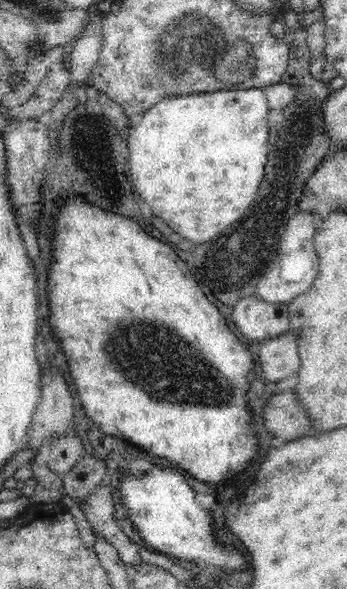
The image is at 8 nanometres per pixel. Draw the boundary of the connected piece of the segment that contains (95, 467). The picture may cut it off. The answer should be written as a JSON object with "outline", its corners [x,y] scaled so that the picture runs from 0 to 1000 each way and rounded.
{"outline":[[[236,776],[202,808],[179,808],[187,837],[216,851],[248,851],[277,834],[305,803],[305,789],[294,779]]]}

